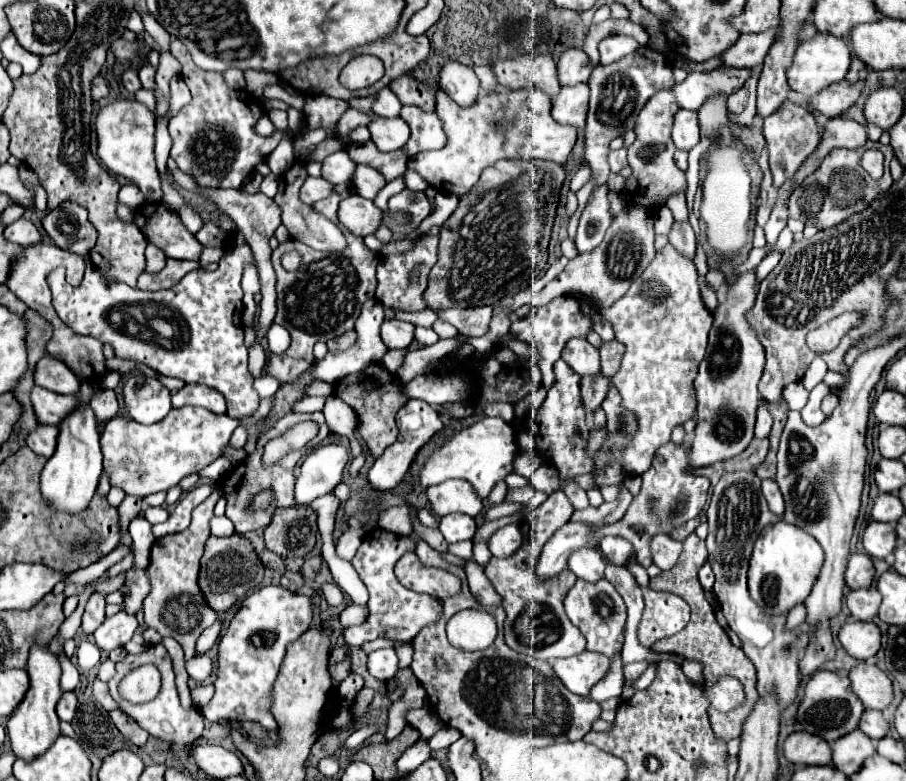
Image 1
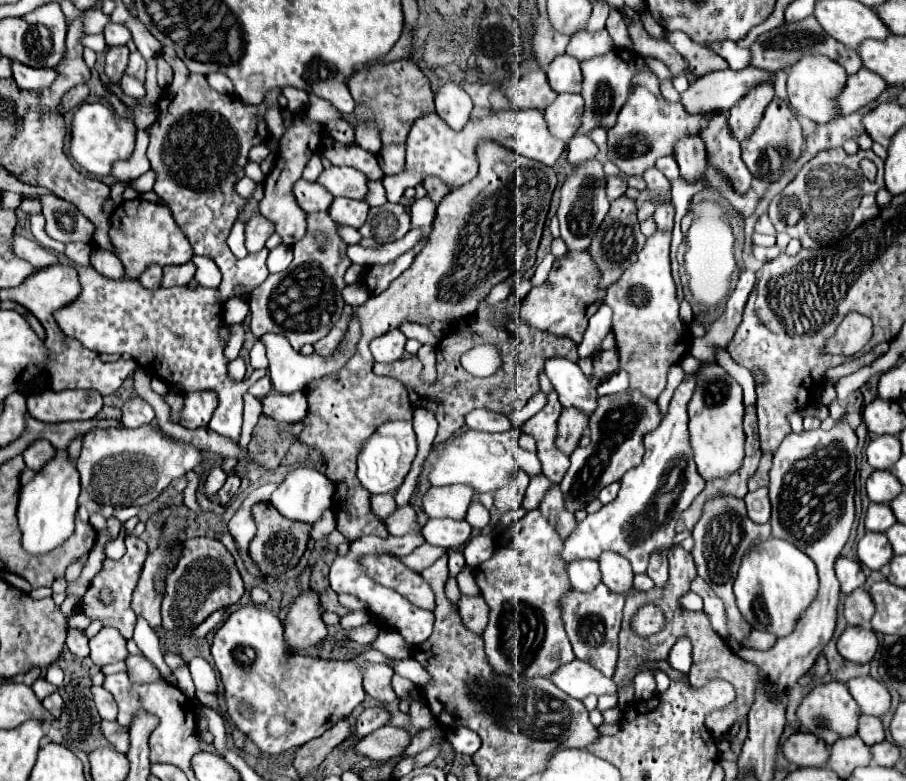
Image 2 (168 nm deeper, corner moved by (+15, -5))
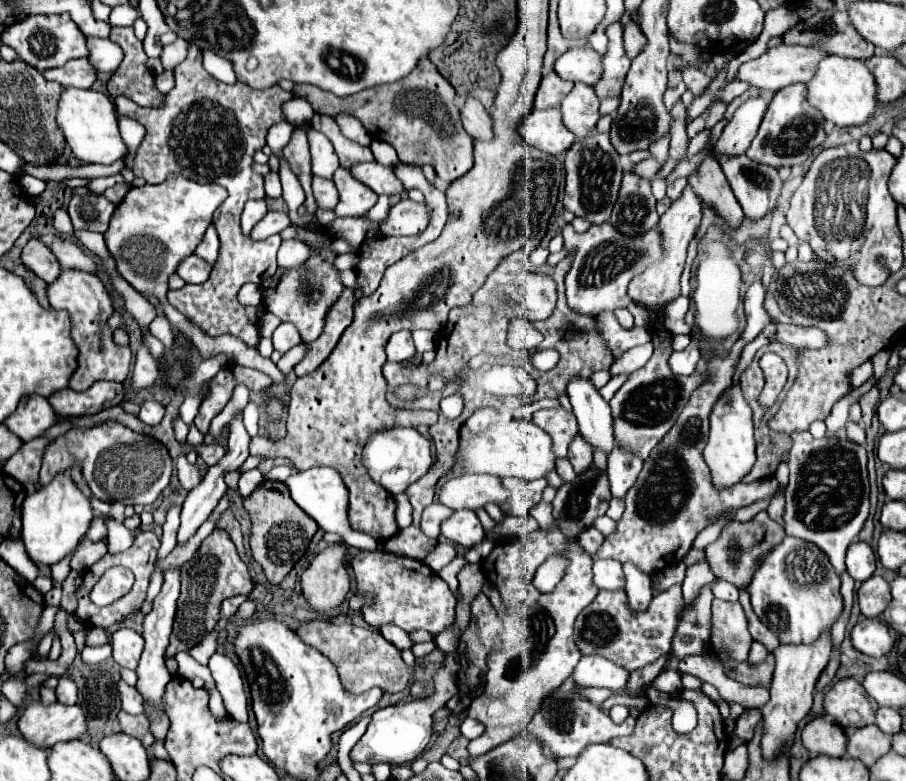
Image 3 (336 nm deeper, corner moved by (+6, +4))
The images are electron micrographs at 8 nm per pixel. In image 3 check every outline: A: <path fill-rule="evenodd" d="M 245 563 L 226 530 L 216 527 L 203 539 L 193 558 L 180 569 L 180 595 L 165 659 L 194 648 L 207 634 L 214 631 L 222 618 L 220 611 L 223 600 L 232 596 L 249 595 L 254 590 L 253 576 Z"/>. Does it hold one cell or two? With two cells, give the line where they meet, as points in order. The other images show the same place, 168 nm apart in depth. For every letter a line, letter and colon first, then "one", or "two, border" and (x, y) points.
A: one

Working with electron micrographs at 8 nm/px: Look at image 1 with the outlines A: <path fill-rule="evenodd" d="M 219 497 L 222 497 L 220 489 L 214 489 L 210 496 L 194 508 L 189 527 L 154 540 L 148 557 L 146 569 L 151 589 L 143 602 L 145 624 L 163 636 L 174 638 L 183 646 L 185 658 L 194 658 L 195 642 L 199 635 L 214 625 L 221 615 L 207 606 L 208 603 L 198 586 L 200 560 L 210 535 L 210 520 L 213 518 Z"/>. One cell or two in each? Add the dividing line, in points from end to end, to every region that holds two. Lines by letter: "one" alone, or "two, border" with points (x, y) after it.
A: one

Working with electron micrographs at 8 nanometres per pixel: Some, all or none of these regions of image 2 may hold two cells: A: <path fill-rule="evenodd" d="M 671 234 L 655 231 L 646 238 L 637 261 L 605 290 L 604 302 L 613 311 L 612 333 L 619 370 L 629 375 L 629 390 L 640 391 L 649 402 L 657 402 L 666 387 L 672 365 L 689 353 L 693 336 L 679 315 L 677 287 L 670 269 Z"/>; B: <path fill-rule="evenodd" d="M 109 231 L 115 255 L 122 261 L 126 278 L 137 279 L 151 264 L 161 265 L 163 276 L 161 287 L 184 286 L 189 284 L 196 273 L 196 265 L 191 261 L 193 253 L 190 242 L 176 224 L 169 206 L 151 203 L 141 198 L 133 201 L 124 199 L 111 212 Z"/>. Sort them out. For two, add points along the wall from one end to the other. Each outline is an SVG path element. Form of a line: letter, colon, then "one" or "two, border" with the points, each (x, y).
A: one
B: two, border (190, 261), (187, 260), (181, 264), (168, 264), (162, 267)

